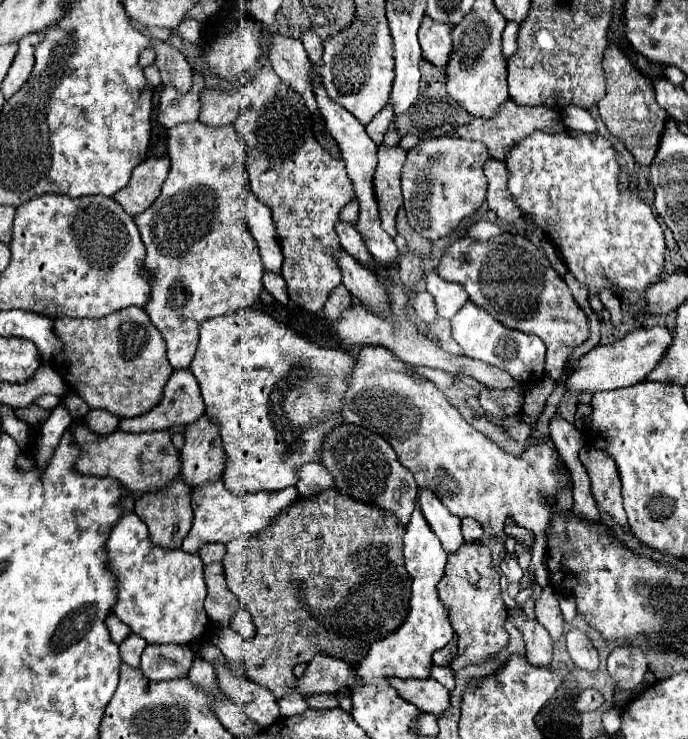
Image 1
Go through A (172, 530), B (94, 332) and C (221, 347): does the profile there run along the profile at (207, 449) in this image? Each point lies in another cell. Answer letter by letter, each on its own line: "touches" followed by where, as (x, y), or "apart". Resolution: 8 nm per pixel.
A: touches (186, 481)
B: apart
C: touches (221, 440)

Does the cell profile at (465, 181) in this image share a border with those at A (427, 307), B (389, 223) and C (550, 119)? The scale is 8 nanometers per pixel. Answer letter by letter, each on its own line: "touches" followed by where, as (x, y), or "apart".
A: apart
B: touches (400, 179)
C: touches (472, 140)

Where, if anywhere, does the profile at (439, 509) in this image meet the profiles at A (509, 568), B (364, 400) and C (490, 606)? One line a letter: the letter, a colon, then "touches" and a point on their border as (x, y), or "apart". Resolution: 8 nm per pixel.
A: apart
B: touches (441, 502)
C: touches (457, 550)

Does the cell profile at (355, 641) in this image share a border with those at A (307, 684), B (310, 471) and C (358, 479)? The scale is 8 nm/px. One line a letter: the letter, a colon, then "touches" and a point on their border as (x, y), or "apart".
A: touches (330, 655)
B: touches (316, 493)
C: touches (371, 505)

